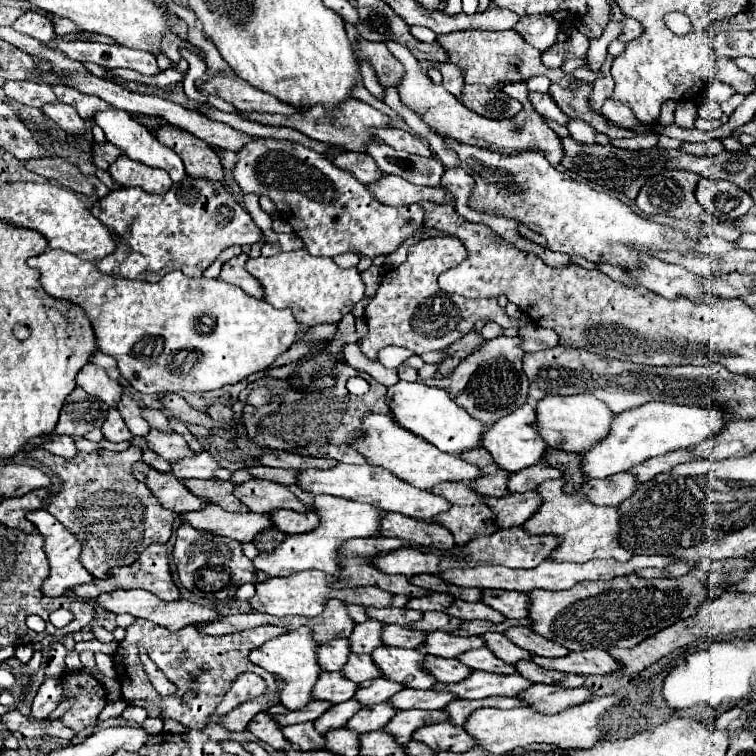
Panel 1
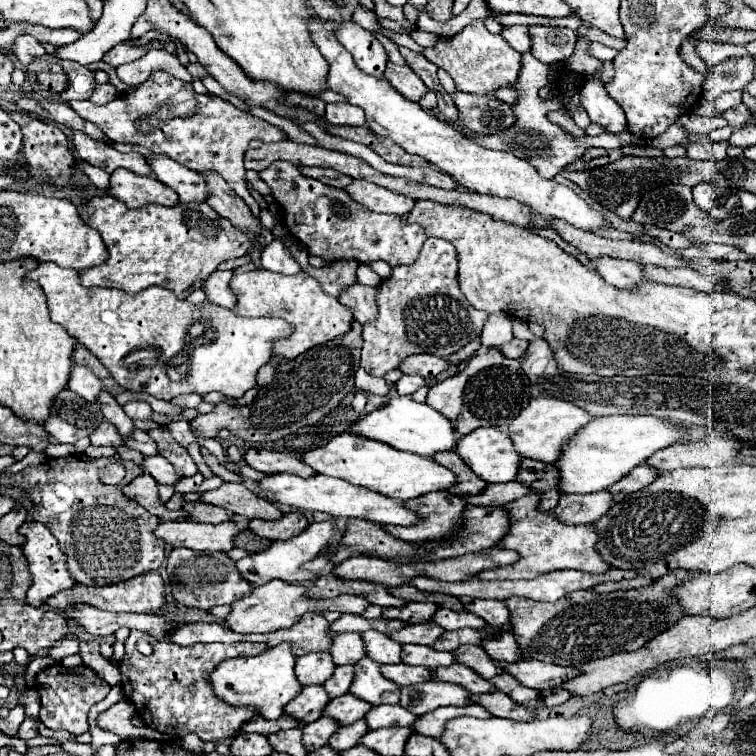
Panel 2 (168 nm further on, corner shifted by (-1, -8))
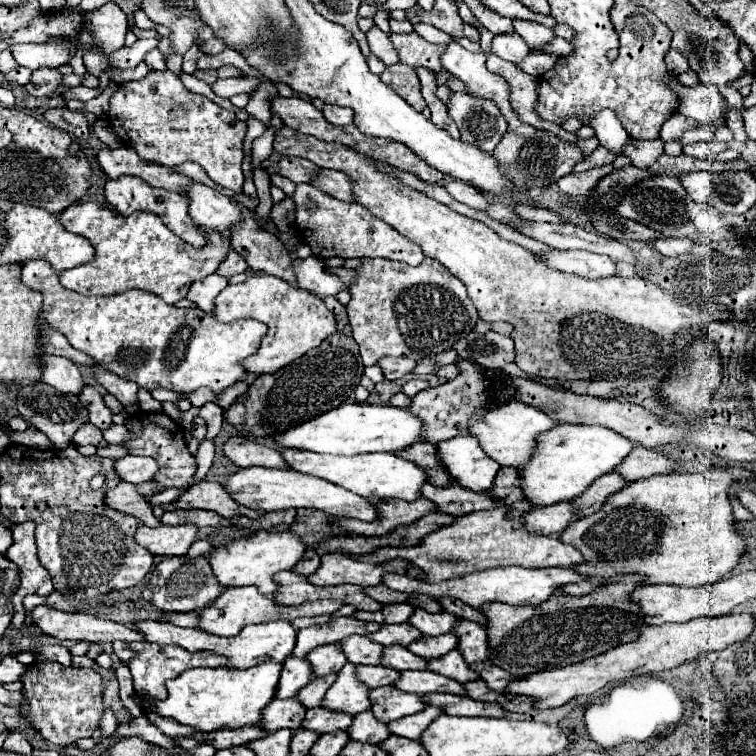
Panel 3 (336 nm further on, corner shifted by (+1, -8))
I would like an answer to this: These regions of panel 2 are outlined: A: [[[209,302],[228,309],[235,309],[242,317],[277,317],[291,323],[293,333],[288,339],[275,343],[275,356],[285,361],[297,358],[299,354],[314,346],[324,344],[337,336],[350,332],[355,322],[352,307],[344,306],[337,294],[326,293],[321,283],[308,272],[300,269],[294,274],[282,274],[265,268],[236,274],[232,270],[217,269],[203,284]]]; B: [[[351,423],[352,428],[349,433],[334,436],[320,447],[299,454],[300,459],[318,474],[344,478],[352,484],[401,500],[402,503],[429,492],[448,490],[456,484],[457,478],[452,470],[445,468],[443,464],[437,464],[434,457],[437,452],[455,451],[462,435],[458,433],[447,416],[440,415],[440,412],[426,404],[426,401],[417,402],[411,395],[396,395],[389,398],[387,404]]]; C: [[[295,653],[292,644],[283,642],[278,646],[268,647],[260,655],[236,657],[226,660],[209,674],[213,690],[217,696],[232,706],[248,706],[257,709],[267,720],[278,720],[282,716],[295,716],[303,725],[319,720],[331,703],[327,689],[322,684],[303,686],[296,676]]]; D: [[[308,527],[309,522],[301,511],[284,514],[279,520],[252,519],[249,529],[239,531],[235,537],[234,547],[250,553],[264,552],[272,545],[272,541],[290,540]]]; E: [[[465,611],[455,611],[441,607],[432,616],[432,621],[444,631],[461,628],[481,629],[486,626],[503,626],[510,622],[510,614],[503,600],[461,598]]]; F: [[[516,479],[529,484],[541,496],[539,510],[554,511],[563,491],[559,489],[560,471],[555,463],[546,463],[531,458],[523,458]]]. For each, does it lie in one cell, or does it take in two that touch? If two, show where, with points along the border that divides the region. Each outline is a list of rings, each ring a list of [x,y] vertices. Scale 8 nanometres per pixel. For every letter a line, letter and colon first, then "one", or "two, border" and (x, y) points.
A: two, border (235, 275), (229, 282), (231, 289), (237, 295), (235, 308)
B: two, border (349, 432), (359, 433), (384, 441), (397, 449), (433, 457)
C: two, border (305, 687), (286, 706), (285, 714)
D: two, border (248, 529), (260, 535), (271, 541)
E: two, border (465, 611), (467, 610), (479, 615), (488, 625)
F: one

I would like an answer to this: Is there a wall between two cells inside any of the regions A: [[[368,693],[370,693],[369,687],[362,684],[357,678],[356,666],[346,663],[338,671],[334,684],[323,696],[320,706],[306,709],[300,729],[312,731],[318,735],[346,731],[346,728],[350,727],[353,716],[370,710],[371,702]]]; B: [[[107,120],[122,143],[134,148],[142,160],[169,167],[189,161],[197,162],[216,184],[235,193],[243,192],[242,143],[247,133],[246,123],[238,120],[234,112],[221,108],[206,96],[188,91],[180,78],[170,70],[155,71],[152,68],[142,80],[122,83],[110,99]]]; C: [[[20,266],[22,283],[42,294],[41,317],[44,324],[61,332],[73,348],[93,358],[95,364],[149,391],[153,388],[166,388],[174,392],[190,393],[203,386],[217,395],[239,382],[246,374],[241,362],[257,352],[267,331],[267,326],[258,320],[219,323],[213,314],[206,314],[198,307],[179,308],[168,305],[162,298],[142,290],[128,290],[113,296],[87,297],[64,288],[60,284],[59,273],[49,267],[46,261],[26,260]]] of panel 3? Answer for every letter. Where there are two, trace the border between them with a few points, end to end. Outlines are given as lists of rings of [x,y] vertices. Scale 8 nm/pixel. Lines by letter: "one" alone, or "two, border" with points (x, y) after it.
A: two, border (319, 706), (332, 711), (341, 711), (351, 717)
B: one
C: one

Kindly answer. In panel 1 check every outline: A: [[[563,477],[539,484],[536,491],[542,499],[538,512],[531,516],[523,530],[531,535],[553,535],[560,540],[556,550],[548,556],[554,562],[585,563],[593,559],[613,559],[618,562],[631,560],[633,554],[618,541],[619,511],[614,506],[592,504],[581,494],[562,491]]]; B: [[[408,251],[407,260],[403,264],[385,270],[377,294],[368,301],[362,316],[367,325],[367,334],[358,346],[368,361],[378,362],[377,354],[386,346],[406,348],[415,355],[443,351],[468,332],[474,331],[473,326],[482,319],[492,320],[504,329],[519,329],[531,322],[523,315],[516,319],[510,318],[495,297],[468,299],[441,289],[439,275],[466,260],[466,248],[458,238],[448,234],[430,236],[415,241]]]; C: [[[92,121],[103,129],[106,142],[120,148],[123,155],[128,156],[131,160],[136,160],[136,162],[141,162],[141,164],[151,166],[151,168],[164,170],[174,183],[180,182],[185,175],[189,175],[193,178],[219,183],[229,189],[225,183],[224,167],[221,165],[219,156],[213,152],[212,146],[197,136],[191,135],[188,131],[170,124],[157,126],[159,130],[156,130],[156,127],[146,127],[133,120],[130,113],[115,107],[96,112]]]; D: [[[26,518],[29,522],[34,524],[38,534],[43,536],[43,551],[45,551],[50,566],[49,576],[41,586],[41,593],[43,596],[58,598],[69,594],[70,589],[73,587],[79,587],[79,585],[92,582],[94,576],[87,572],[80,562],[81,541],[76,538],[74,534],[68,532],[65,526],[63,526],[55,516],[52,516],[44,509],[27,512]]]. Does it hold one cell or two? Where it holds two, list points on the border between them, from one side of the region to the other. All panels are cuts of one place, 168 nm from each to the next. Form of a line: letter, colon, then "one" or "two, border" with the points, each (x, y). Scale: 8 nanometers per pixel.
A: one
B: one
C: two, border (152, 128), (151, 133), (155, 138), (160, 143), (170, 147), (182, 159), (186, 174)
D: one

